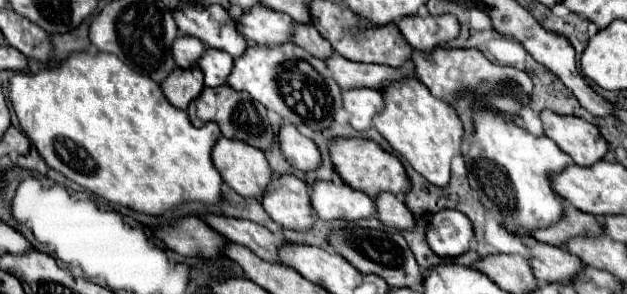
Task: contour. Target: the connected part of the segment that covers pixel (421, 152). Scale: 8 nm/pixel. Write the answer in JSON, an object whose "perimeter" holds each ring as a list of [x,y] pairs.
{"perimeter":[[[418,79],[390,83],[384,99],[386,107],[374,117],[374,127],[384,135],[390,147],[400,153],[422,177],[426,177],[436,187],[448,187],[450,163],[454,157],[462,155],[460,143],[464,137],[464,125],[454,107],[432,97],[432,93]]]}

